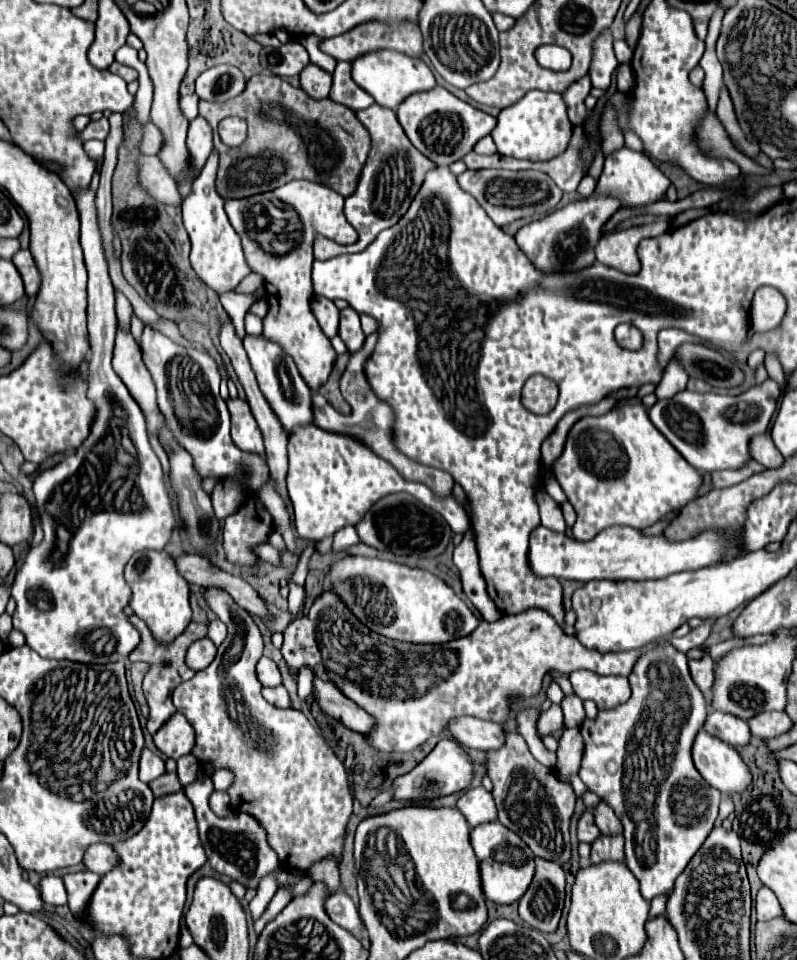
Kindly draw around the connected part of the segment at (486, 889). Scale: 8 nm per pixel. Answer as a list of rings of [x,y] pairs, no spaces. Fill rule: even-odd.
[[[493,821],[471,829],[471,847],[475,849],[475,855],[481,863],[481,885],[485,897],[493,903],[503,905],[517,903],[521,895],[525,895],[525,891],[529,889],[529,883],[533,881],[535,855],[533,851],[529,851],[529,845],[519,835]]]

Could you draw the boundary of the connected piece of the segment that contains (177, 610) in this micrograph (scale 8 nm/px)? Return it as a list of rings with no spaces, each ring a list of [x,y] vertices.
[[[141,551],[135,553],[125,567],[125,581],[131,587],[129,607],[137,617],[141,617],[159,643],[171,643],[185,627],[191,623],[189,605],[189,585],[179,575],[173,557],[165,551]]]

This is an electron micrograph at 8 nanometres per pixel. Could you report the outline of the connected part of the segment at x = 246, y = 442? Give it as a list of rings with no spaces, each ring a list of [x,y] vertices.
[[[227,399],[227,407],[231,413],[233,443],[245,453],[253,453],[261,459],[267,459],[263,447],[263,435],[261,429],[257,427],[257,421],[253,419],[249,403],[243,399]]]

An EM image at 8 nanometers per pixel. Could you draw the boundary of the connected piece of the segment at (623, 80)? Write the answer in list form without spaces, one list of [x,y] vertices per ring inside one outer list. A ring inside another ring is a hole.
[[[621,65],[617,73],[617,89],[619,91],[629,91],[633,87],[633,71],[629,65]]]

